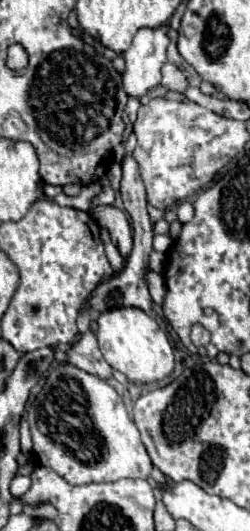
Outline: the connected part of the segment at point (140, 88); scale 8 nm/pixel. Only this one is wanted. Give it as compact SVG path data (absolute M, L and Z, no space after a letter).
M168 23L148 29L142 27L130 45L124 51L126 71L122 75L126 93L130 97L144 97L148 95L162 79L160 69L166 63L166 47L170 43L168 37Z

